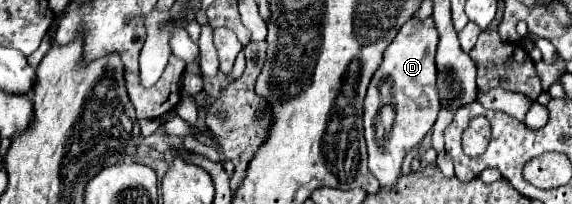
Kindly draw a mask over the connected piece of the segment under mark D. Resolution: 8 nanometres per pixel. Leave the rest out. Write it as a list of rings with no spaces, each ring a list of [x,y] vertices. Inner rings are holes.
[[[411,18],[401,26],[395,40],[387,46],[387,50],[383,52],[383,62],[371,78],[365,96],[363,126],[365,126],[365,140],[369,150],[369,168],[381,186],[393,186],[397,182],[405,154],[425,138],[425,134],[431,130],[441,110],[437,96],[437,68],[435,68],[437,40],[439,36],[437,30],[433,28],[431,18],[427,20]],[[383,82],[391,86],[391,94],[381,92]],[[383,98],[391,98],[391,106],[395,110],[395,122],[391,126],[391,132],[379,138],[375,132],[375,120],[379,114],[379,106],[383,104]]]

